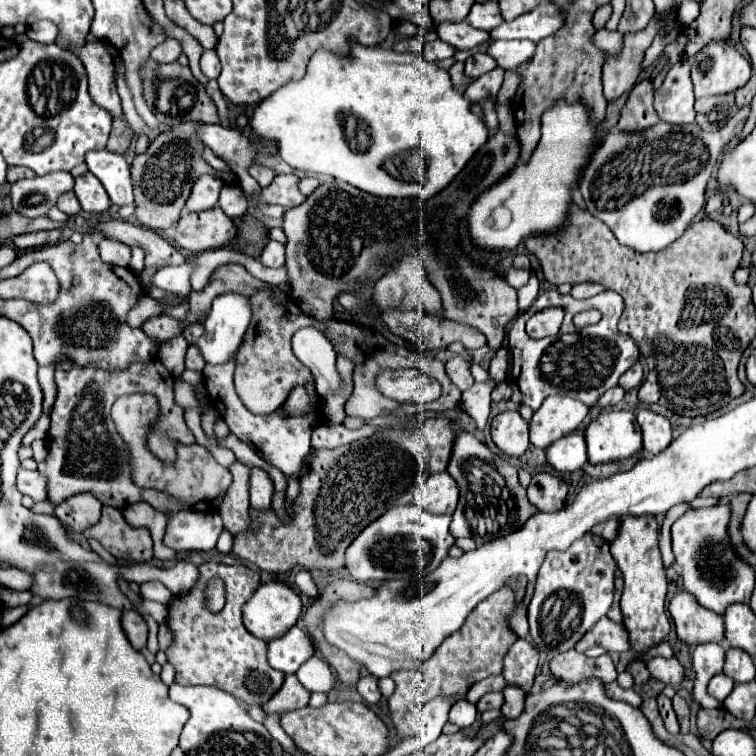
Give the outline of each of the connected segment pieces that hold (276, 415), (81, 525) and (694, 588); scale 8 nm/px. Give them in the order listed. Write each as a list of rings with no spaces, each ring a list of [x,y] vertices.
[[[231,357],[223,365],[211,365],[211,363],[205,365],[203,377],[205,377],[207,391],[209,391],[211,399],[215,401],[213,407],[225,419],[229,429],[241,441],[245,441],[263,461],[277,467],[285,475],[285,479],[299,477],[303,461],[311,453],[311,433],[323,423],[323,413],[317,409],[311,409],[309,413],[305,413],[301,417],[301,415],[287,415],[285,409],[279,407],[277,411],[273,411],[269,415],[255,415],[241,403],[241,399],[233,387],[233,371],[235,371],[235,357]]]
[[[75,495],[69,497],[65,503],[57,505],[55,515],[75,533],[83,533],[87,527],[93,527],[93,523],[99,521],[101,503],[93,495]]]
[[[715,505],[707,509],[689,509],[671,527],[675,563],[681,571],[685,591],[695,595],[703,607],[717,615],[723,615],[733,603],[747,603],[755,585],[755,571],[747,563],[739,561],[727,543],[727,521],[729,507]]]

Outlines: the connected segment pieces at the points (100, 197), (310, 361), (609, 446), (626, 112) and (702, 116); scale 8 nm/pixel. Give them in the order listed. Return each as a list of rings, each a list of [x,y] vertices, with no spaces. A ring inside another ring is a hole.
[[[93,173],[77,177],[73,191],[85,213],[105,213],[111,205],[109,197],[105,195],[105,189],[101,187],[101,181],[97,181]]]
[[[313,325],[299,329],[293,335],[293,353],[313,373],[321,397],[339,395],[343,391],[343,381],[335,367],[333,343],[321,333],[321,329]]]
[[[603,411],[585,429],[589,463],[607,463],[633,457],[643,451],[635,413]]]
[[[643,79],[631,89],[629,101],[621,111],[617,129],[623,133],[635,133],[653,127],[657,121],[659,117],[653,109],[653,83],[649,79]]]
[[[713,95],[713,97],[703,97],[695,101],[695,111],[697,111],[697,125],[703,131],[719,131],[737,111],[735,95]]]

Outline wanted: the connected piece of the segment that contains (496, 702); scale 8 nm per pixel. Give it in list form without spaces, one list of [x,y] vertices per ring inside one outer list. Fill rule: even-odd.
[[[487,693],[479,699],[477,703],[477,709],[479,711],[485,711],[485,709],[501,709],[503,705],[503,695],[501,693]]]

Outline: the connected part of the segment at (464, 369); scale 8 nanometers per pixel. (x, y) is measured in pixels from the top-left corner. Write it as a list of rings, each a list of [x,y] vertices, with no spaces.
[[[457,355],[457,357],[451,357],[447,363],[445,363],[445,371],[447,371],[447,375],[449,375],[449,379],[459,387],[459,389],[469,389],[475,381],[473,381],[473,377],[471,377],[471,373],[469,373],[469,361],[467,359],[463,359],[461,355]]]

